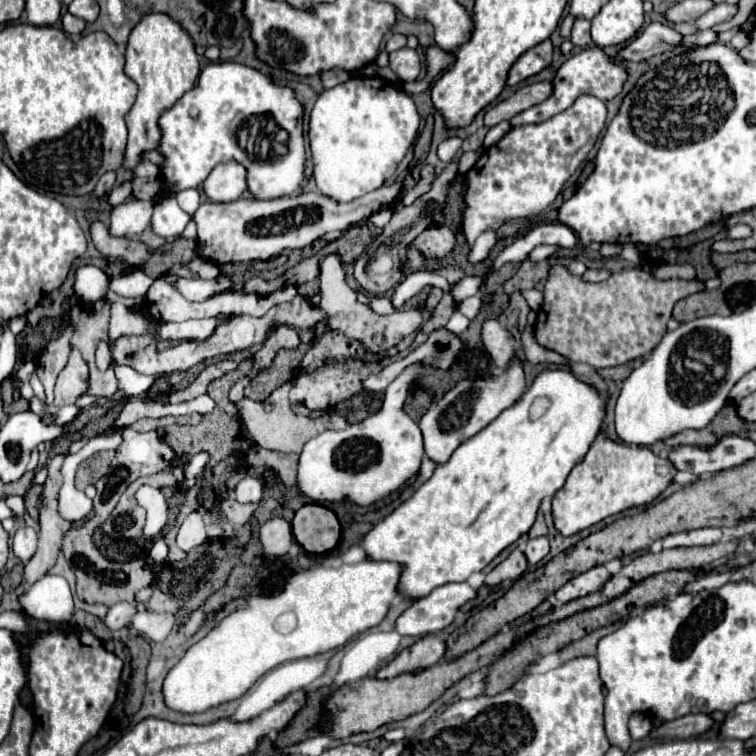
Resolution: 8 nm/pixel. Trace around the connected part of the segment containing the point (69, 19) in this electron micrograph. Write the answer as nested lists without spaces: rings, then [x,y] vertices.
[[[64,13],[64,17],[62,17],[62,27],[64,27],[64,31],[66,31],[68,35],[80,35],[80,33],[84,31],[86,23],[84,23],[80,17],[74,17],[74,15],[70,15],[70,13]]]

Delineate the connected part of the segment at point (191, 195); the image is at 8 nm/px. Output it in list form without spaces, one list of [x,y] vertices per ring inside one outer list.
[[[196,189],[180,191],[180,193],[176,195],[176,199],[178,199],[180,207],[182,207],[188,215],[194,215],[194,213],[196,213],[196,209],[198,209],[198,205],[200,205],[200,193],[198,193]]]

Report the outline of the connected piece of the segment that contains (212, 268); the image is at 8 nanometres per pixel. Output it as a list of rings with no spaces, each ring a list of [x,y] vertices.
[[[192,259],[188,265],[192,265],[192,269],[196,269],[202,279],[214,279],[220,273],[220,269],[216,265],[212,265],[204,259]]]

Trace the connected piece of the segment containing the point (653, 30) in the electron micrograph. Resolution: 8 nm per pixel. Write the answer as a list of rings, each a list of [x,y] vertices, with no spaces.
[[[650,23],[636,39],[630,41],[626,49],[620,51],[620,57],[624,61],[644,61],[654,55],[662,55],[676,49],[680,41],[682,33],[678,33],[674,27],[662,23]]]

